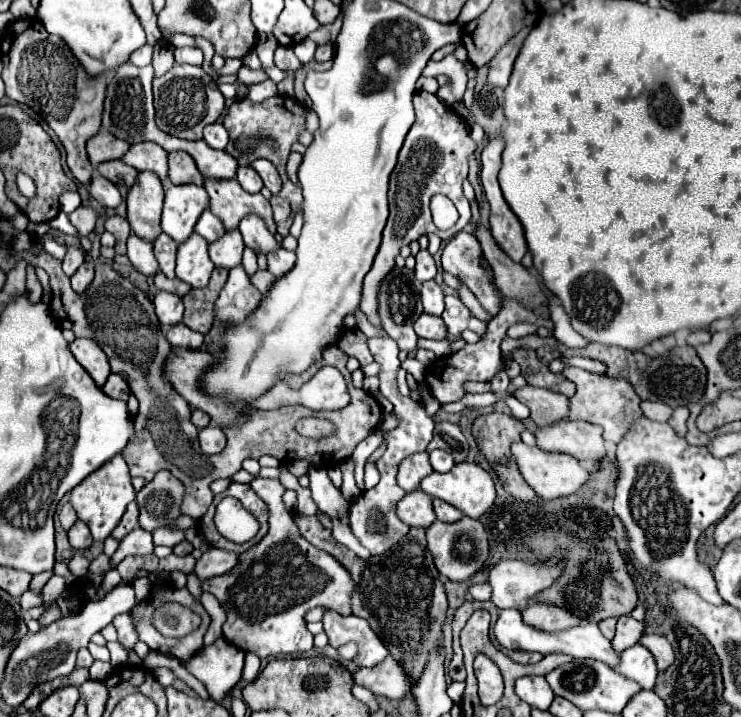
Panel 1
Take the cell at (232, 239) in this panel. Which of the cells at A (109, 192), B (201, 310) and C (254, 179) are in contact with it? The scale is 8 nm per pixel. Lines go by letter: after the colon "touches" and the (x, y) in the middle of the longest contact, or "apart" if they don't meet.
A: apart
B: touches (221, 267)
C: apart

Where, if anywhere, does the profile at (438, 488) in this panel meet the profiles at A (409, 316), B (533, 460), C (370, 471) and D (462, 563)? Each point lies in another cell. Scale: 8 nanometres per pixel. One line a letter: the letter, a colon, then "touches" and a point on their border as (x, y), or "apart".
A: apart
B: apart
C: apart
D: touches (471, 517)

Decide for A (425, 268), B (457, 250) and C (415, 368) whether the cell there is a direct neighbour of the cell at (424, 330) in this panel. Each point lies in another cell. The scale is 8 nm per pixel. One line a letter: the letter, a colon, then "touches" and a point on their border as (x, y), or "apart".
A: apart
B: apart
C: apart

